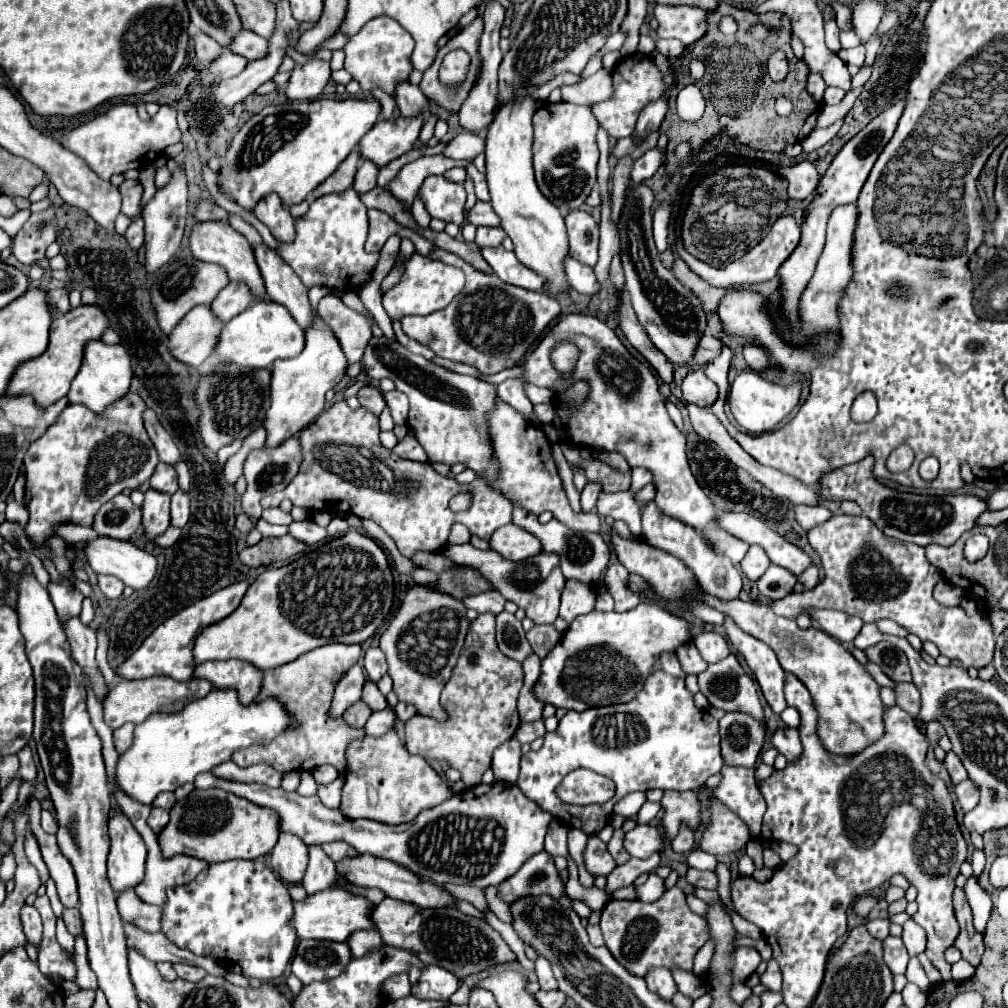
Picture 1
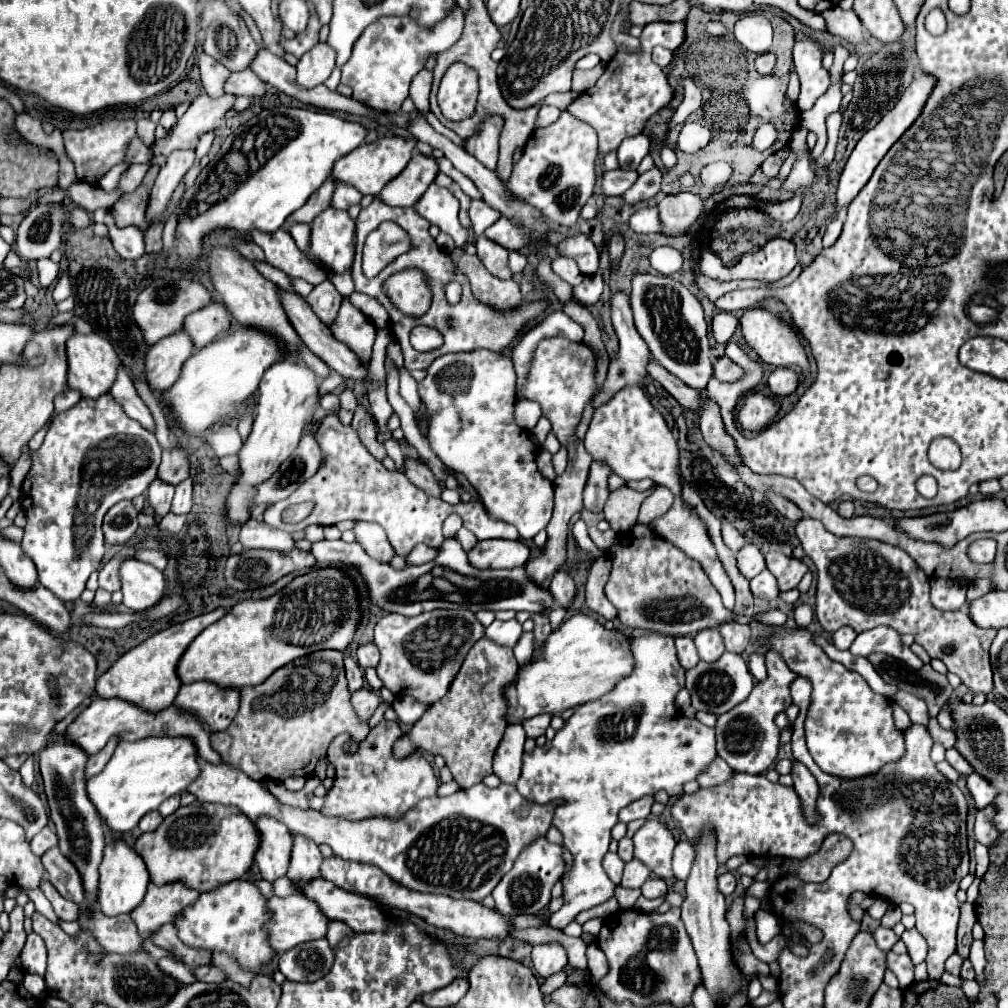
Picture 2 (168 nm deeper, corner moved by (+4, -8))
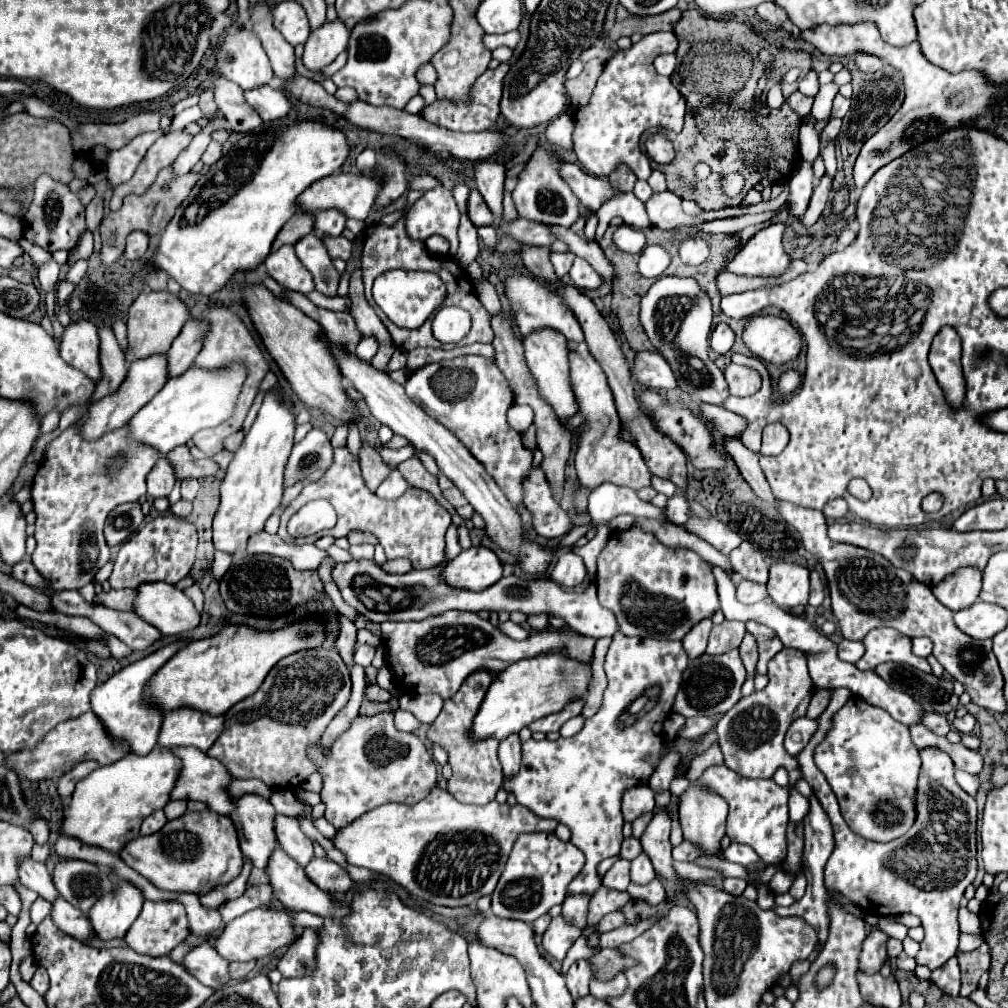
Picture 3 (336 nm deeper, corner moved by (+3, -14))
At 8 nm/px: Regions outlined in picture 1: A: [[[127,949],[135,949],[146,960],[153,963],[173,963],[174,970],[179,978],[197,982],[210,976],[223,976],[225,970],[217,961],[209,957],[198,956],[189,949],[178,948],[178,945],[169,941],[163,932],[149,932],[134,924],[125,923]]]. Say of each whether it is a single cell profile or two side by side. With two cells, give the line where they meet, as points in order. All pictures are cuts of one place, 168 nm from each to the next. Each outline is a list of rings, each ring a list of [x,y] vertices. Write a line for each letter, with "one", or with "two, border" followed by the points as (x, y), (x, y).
A: two, border (173, 964), (196, 965), (202, 967), (209, 974)

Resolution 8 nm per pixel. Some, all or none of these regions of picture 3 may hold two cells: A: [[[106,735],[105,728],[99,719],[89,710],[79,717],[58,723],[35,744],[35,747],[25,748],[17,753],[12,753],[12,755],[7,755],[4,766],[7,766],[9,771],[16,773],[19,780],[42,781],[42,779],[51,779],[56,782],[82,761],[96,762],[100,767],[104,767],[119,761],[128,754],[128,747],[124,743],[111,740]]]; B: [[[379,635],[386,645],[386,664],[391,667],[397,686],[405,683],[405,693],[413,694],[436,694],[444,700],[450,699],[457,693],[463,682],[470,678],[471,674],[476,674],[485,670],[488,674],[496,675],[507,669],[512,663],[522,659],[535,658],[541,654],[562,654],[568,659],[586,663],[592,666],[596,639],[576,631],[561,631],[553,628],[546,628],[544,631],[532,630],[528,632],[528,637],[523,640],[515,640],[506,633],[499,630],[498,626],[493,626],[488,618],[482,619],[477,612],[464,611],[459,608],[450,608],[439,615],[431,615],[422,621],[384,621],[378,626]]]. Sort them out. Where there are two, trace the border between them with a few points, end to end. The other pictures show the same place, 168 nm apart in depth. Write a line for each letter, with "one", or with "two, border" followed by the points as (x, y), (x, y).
A: one
B: one

